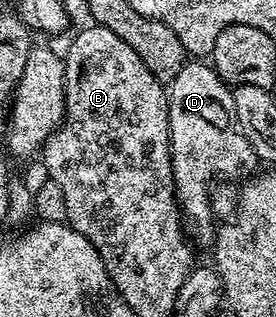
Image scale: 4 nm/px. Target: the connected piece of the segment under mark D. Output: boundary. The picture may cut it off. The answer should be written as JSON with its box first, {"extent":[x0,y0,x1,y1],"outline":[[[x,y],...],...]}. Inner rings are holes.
{"extent":[166,60,258,243],"outline":[[[204,60],[185,61],[182,72],[174,76],[166,90],[176,200],[180,204],[183,217],[190,223],[194,238],[196,233],[197,243],[211,243],[214,238],[210,193],[213,189],[212,182],[219,178],[247,179],[258,166],[256,153],[250,148],[250,140],[246,140],[240,130],[232,92],[233,87],[222,81]]]}

